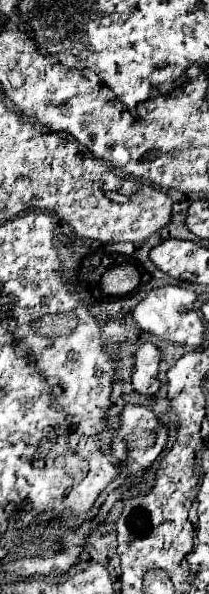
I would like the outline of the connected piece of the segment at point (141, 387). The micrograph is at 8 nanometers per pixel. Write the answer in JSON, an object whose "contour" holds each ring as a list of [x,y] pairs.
{"contour":[[[146,342],[138,348],[136,352],[136,366],[134,366],[134,374],[132,374],[132,386],[136,392],[146,394],[146,396],[154,396],[160,388],[158,382],[158,366],[160,366],[160,350],[152,344]]]}

